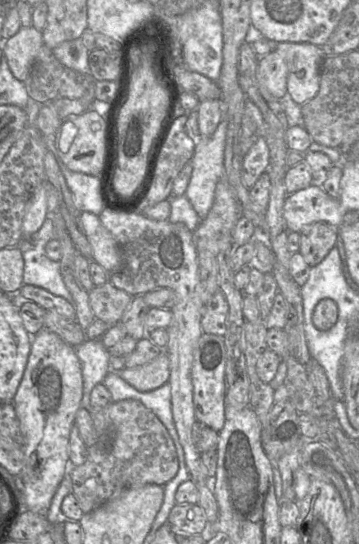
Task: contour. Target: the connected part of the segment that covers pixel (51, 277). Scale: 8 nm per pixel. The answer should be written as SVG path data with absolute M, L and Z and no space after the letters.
M46 218L41 228L31 238L32 248L23 252L23 284L46 289L74 305L72 295L64 283L60 263L46 256L45 247L52 239L54 224L51 219Z

